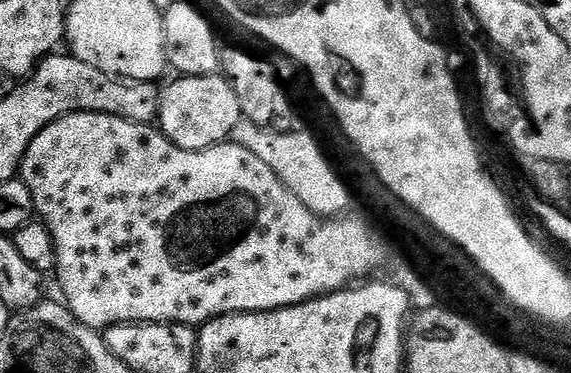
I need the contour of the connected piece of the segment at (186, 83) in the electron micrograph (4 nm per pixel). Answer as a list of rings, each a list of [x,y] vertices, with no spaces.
[[[209,73],[199,77],[173,78],[161,86],[158,95],[156,116],[157,128],[176,147],[188,151],[200,151],[213,145],[221,145],[231,140],[238,121],[243,120],[240,103],[236,100],[236,91],[218,73]]]

